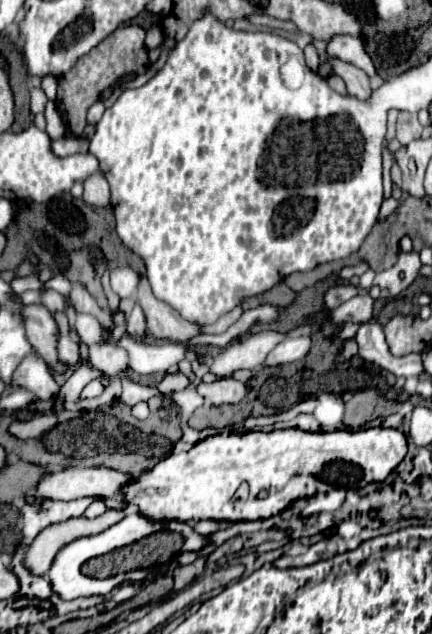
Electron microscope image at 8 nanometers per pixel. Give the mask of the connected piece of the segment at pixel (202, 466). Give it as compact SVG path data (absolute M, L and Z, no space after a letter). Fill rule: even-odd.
M384 427L332 433L282 429L270 433L214 435L190 451L162 459L154 469L128 483L122 493L128 503L136 503L140 513L150 519L256 521L278 515L290 503L304 497L332 489L360 489L368 483L384 481L402 463L406 453L406 435L398 429ZM242 481L250 485L250 497L246 501L232 501ZM262 491L268 495L260 497Z

